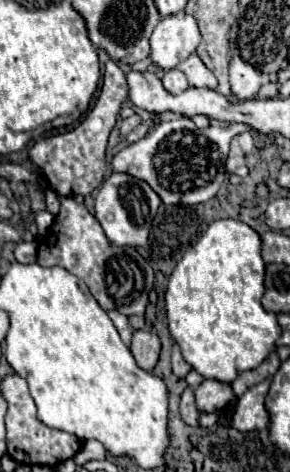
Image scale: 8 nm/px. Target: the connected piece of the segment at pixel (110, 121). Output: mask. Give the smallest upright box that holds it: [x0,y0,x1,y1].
[28,61,128,197]

